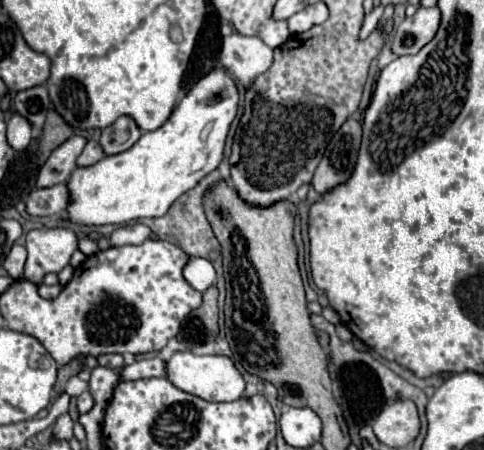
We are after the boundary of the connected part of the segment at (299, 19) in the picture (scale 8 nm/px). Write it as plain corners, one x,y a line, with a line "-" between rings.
318,2
318,4
304,8
302,12
296,12
294,16
290,16
288,26
290,26
292,34
300,34
300,32
310,30
316,24
322,24
326,18
328,18
328,8
324,2

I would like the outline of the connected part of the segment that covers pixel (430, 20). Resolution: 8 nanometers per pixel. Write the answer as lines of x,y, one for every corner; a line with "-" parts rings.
418,8
412,18
406,18
398,28
392,40
392,52
396,56
418,54
438,32
440,24
438,8

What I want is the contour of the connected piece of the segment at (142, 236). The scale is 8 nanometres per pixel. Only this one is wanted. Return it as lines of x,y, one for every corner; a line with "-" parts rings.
128,224
120,226
110,236
110,246
124,246
124,244
142,244
146,238
150,238
150,228
144,224

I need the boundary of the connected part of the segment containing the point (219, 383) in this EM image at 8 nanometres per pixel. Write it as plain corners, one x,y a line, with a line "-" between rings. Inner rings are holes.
174,352
166,362
168,380
180,390
194,394
206,402
234,402
244,394
244,378
226,356
196,356
192,352

